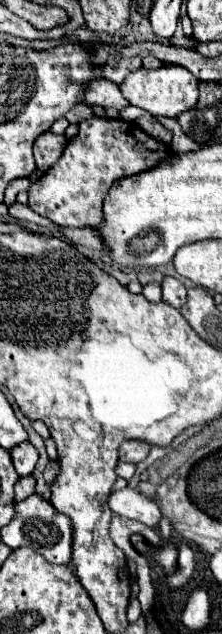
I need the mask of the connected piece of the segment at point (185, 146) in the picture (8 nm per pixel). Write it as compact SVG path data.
M156 117L155 119L172 132L171 150L175 153L186 153L199 150L202 146L187 137L175 119Z

